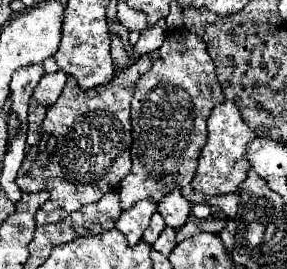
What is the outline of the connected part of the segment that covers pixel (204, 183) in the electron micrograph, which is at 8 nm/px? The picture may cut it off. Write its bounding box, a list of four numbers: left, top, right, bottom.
[192,100,256,196]

